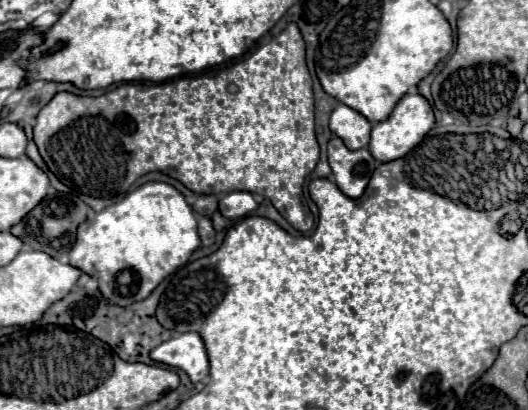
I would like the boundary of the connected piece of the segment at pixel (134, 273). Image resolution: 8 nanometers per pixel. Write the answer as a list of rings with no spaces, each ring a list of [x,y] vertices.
[[[148,182],[130,192],[118,204],[104,208],[92,220],[80,224],[76,242],[70,250],[70,266],[96,278],[98,288],[108,304],[124,308],[134,302],[146,300],[164,278],[168,278],[176,268],[184,266],[190,260],[190,254],[198,248],[198,244],[200,238],[196,232],[196,214],[186,204],[184,196],[164,182]]]

